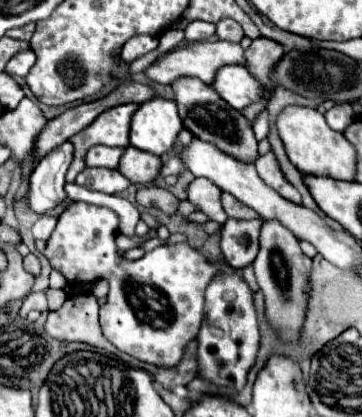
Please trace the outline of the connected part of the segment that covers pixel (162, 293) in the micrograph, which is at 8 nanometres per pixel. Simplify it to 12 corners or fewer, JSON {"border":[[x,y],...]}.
{"border":[[74,202],[44,256],[104,278],[104,336],[176,366],[222,262],[190,244],[118,252],[118,214]]}

